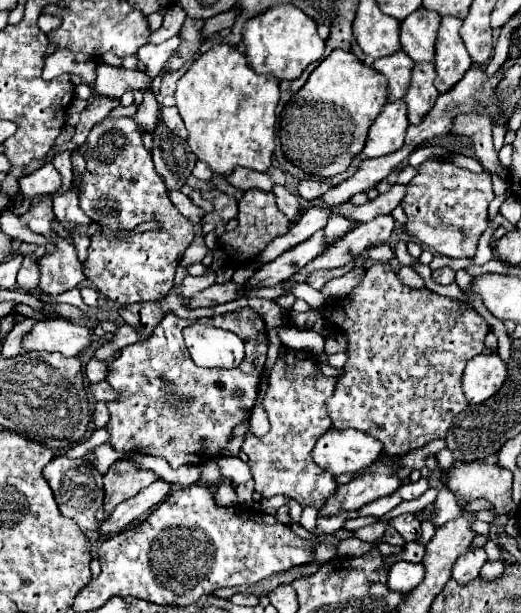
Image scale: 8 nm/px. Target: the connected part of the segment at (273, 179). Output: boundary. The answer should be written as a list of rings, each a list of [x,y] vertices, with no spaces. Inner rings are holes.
[[[237,168],[231,176],[227,176],[229,184],[233,184],[235,188],[247,192],[251,188],[259,188],[265,192],[271,192],[277,184],[285,184],[285,172],[275,168],[275,174],[265,174],[265,172],[255,172],[255,170],[243,170]]]

